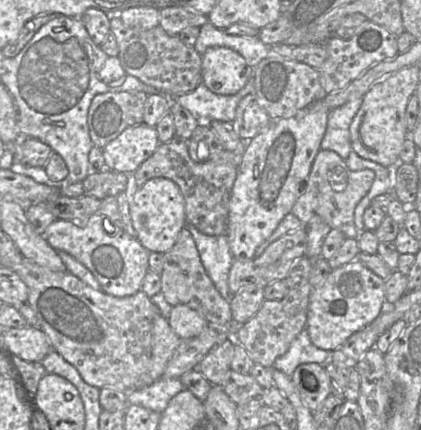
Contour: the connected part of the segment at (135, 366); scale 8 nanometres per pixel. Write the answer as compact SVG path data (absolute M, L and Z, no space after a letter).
M23 259L11 265L28 288L27 303L33 308L38 326L44 331L56 350L66 361L72 364L88 384L98 388L116 388L129 390L139 388L151 367L152 324L156 319L158 307L143 291L130 296L114 296L96 290L84 283L69 271L53 271L40 266L29 259Z

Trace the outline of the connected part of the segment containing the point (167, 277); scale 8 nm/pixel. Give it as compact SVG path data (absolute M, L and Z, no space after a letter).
M183 229L175 245L165 253L164 266L160 274L161 294L172 306L182 304L197 311L211 325L230 325L232 320L229 300L222 297L208 276L191 233Z

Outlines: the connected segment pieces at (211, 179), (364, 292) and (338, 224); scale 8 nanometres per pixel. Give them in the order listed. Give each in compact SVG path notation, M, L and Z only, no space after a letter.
M175 138L165 144L160 144L156 151L132 174L129 175L127 188L116 196L119 208L119 220L113 220L115 230L123 230L134 236L131 217L130 201L136 191L148 180L165 178L175 182L185 200L187 224L198 231L212 236L224 236L229 223L229 203L233 185L242 161L246 142L233 151L224 151L220 160L206 163L194 162L188 150L187 141Z
M356 260L333 269L322 283L314 286L309 297L306 330L311 342L320 349L334 351L353 333L372 323L386 303L384 283Z
M321 150L314 159L310 174L291 214L304 224L314 219L323 220L332 229L342 232L346 237L357 239L361 232L355 226L355 208L369 192L374 179L373 171L352 171L347 166L345 159L337 153Z

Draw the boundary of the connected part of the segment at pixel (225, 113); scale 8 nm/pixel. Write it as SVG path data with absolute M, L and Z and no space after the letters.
M251 77L238 93L231 96L217 95L204 84L200 84L188 94L170 98L173 104L189 110L202 124L210 121L232 123L238 104L254 92L254 80Z

